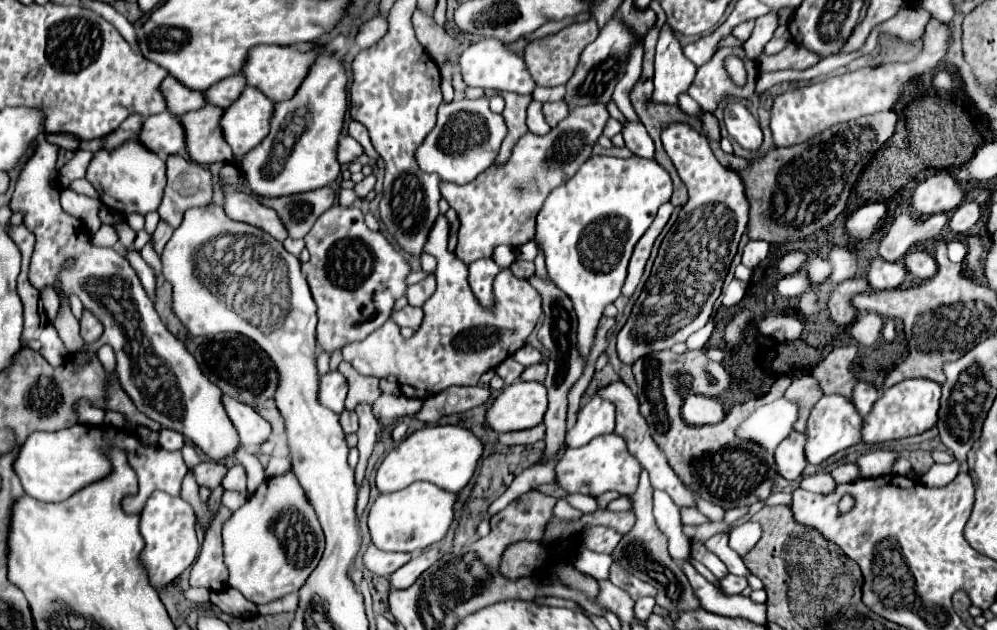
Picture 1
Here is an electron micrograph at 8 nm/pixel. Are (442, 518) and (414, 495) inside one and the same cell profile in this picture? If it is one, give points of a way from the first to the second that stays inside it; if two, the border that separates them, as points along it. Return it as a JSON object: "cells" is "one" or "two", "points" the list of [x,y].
{"cells":"one","points":[[428,510]]}

